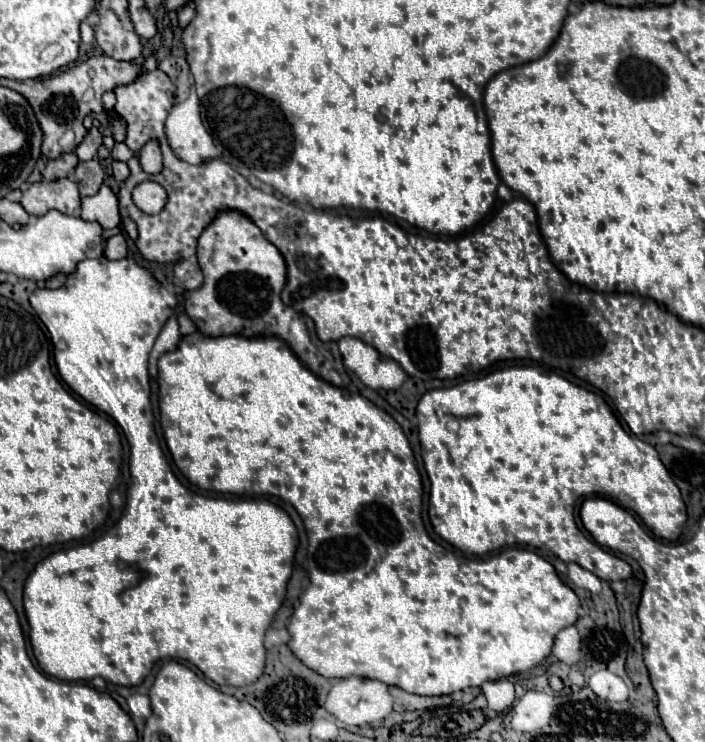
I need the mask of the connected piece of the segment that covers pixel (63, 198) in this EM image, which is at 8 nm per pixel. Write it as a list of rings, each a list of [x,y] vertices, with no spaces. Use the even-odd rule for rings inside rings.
[[[67,178],[57,182],[41,180],[37,184],[31,184],[27,190],[23,190],[21,206],[31,216],[43,216],[49,210],[59,210],[63,214],[75,216],[75,212],[79,212],[81,208],[81,196],[73,180]]]

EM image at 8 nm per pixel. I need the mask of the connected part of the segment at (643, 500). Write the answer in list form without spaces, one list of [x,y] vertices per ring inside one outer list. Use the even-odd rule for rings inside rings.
[[[513,366],[513,368],[505,368],[505,370],[497,370],[485,378],[477,378],[477,380],[469,380],[469,382],[461,382],[453,388],[445,388],[445,390],[431,390],[427,394],[421,396],[419,404],[417,404],[417,420],[419,420],[419,440],[421,440],[421,456],[425,462],[425,470],[429,474],[431,480],[431,506],[429,506],[429,520],[435,528],[435,532],[449,542],[451,546],[459,548],[465,554],[487,554],[493,550],[499,550],[507,544],[527,544],[533,548],[549,548],[553,554],[557,554],[563,562],[575,562],[581,568],[593,572],[595,576],[599,576],[605,582],[615,582],[615,580],[627,580],[631,576],[631,570],[627,568],[627,564],[623,564],[619,558],[611,556],[609,552],[605,552],[599,544],[587,540],[583,536],[583,532],[579,528],[575,528],[575,520],[573,520],[573,508],[577,498],[586,498],[588,496],[605,496],[611,494],[611,498],[615,502],[621,502],[621,506],[633,514],[638,515],[646,528],[655,536],[665,540],[675,542],[681,536],[683,524],[687,521],[686,506],[683,504],[681,492],[675,486],[675,482],[671,480],[667,468],[661,464],[659,454],[653,446],[645,444],[634,434],[625,432],[619,424],[619,420],[615,418],[613,410],[609,408],[609,404],[603,400],[603,396],[581,388],[577,384],[571,384],[569,380],[547,372],[543,368],[537,366]]]

